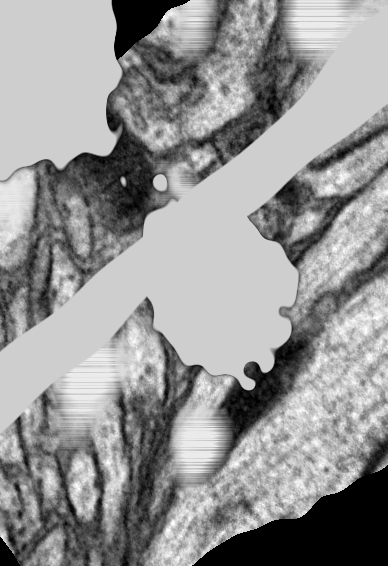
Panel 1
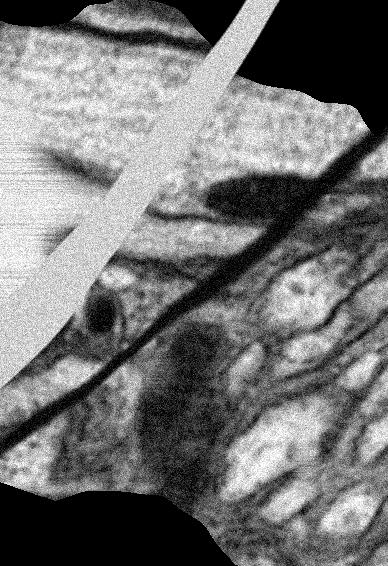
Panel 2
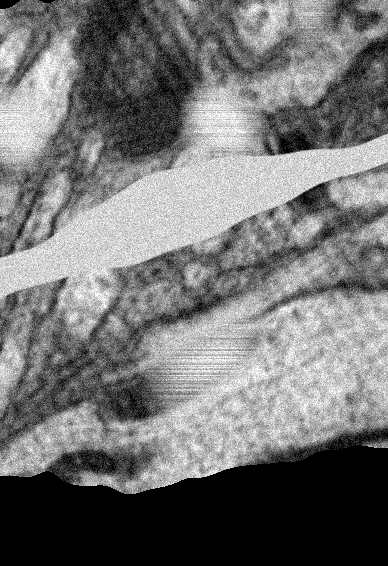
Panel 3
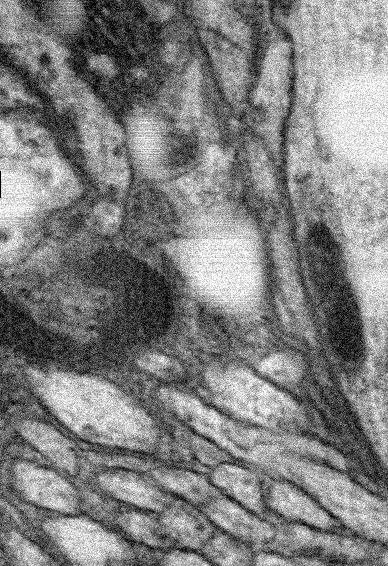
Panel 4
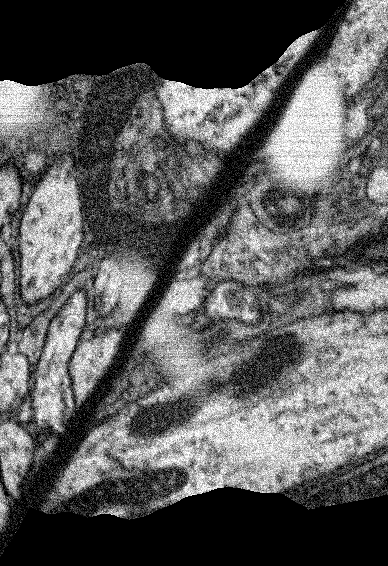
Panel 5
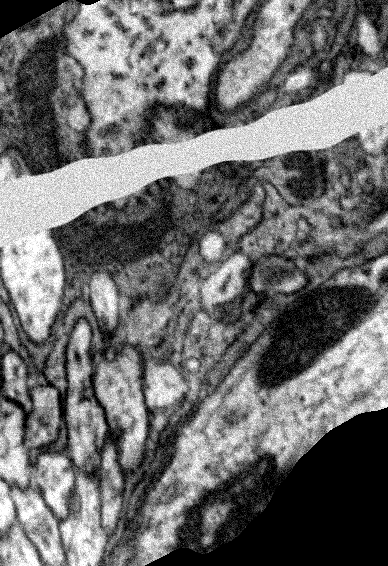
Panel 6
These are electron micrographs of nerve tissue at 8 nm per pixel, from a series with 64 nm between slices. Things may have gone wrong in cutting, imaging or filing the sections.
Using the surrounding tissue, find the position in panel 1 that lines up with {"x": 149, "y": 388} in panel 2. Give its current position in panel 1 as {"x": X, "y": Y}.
{"x": 142, "y": 152}

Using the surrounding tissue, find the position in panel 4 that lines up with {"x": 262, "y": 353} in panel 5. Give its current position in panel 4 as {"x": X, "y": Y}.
{"x": 307, "y": 211}

